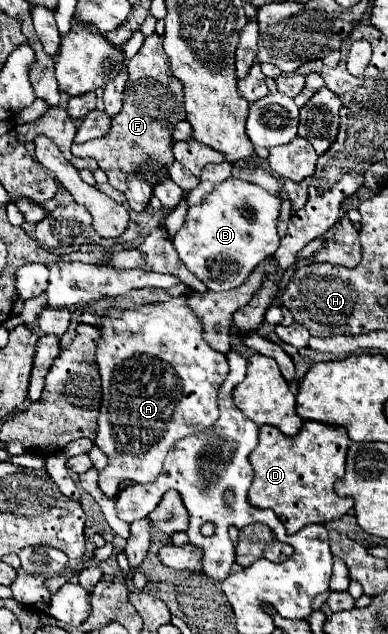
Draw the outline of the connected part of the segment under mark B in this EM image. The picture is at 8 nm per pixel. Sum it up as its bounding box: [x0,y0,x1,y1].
[173,177,283,291]

